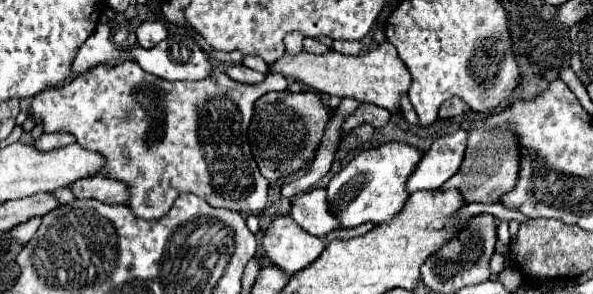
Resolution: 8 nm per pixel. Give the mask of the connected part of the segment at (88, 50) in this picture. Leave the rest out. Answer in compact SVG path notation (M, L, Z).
M100 24L94 34L78 48L72 66L70 66L70 80L90 72L96 64L110 62L120 58L120 50L108 40L108 24Z

